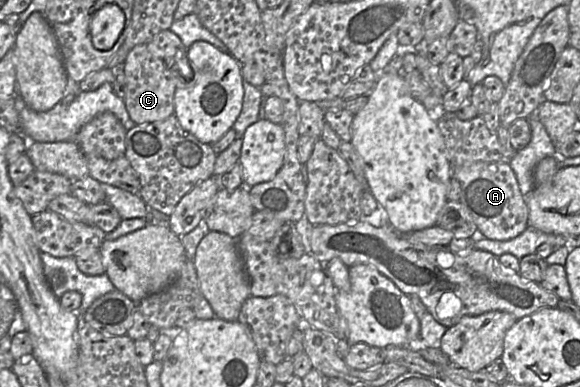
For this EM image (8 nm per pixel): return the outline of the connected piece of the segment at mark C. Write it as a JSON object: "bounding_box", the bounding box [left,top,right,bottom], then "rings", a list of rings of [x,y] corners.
{"bounding_box":[124,29,187,124],"rings":[[[169,29],[155,35],[150,41],[136,45],[124,61],[125,98],[128,114],[136,124],[162,121],[174,113],[173,96],[176,88],[186,87],[182,65],[187,62],[181,40]]]}

